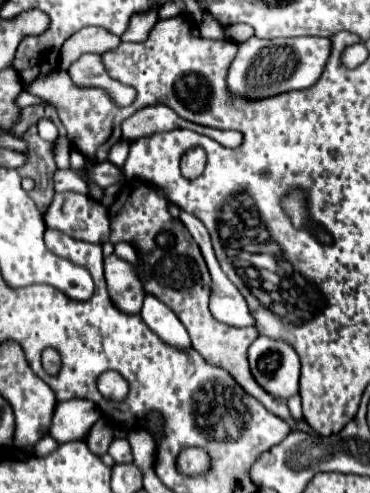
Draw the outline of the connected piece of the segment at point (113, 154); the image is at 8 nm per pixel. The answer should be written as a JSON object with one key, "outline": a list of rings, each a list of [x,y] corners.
{"outline":[[[117,142],[117,144],[113,144],[111,146],[111,150],[109,150],[109,154],[107,154],[107,160],[111,162],[111,164],[115,164],[115,166],[123,166],[123,162],[128,157],[129,153],[129,143],[128,142]]]}

